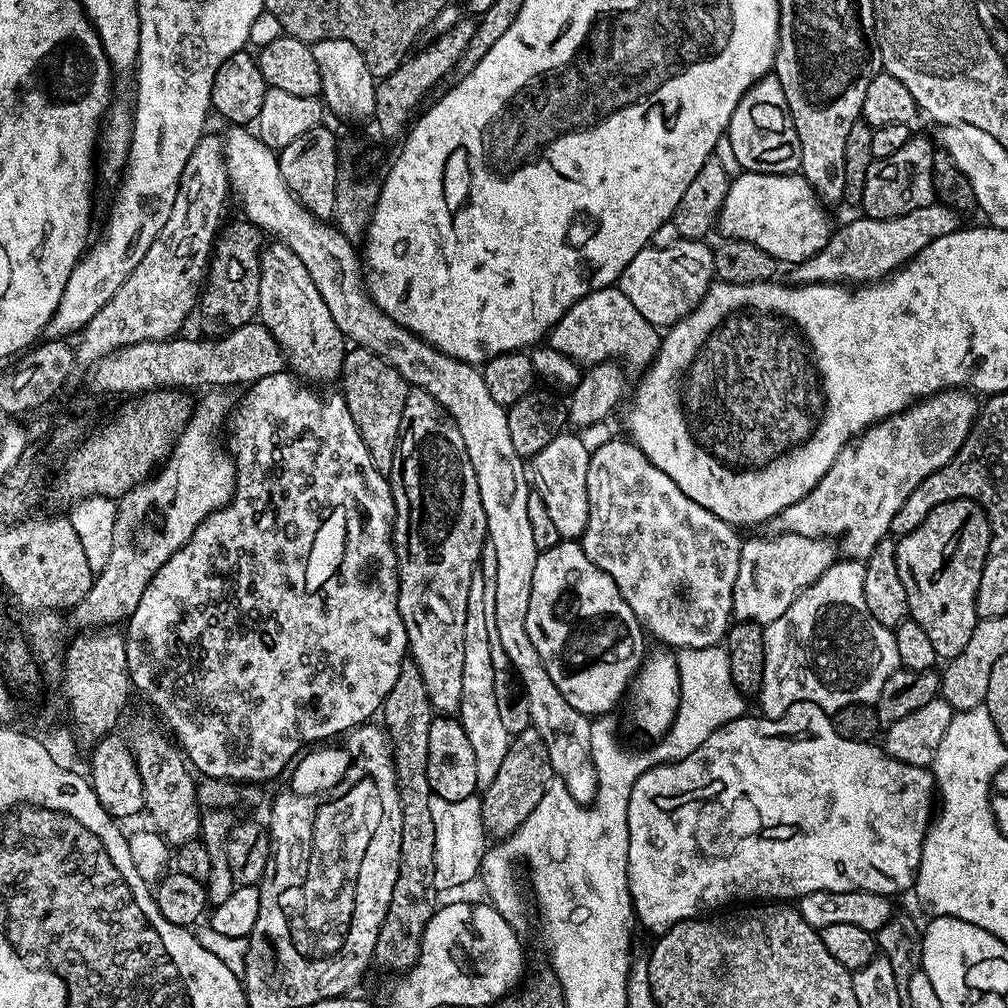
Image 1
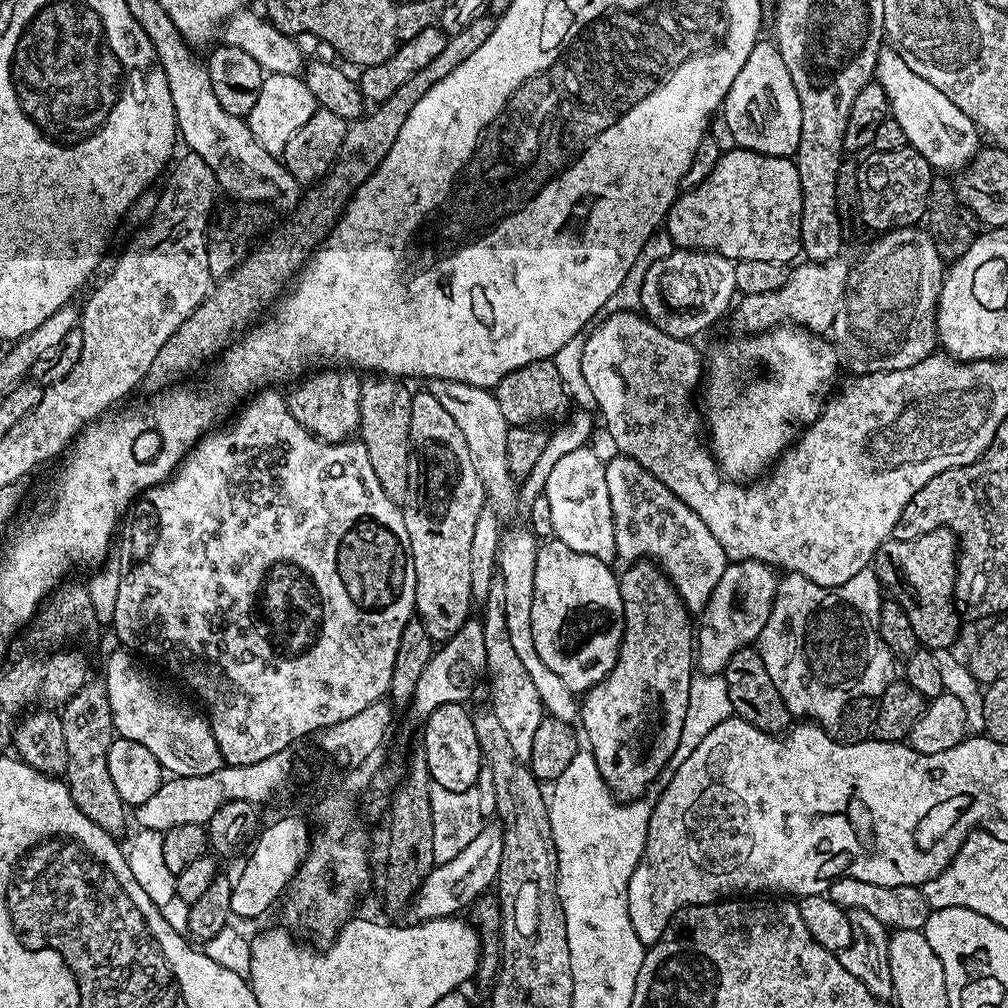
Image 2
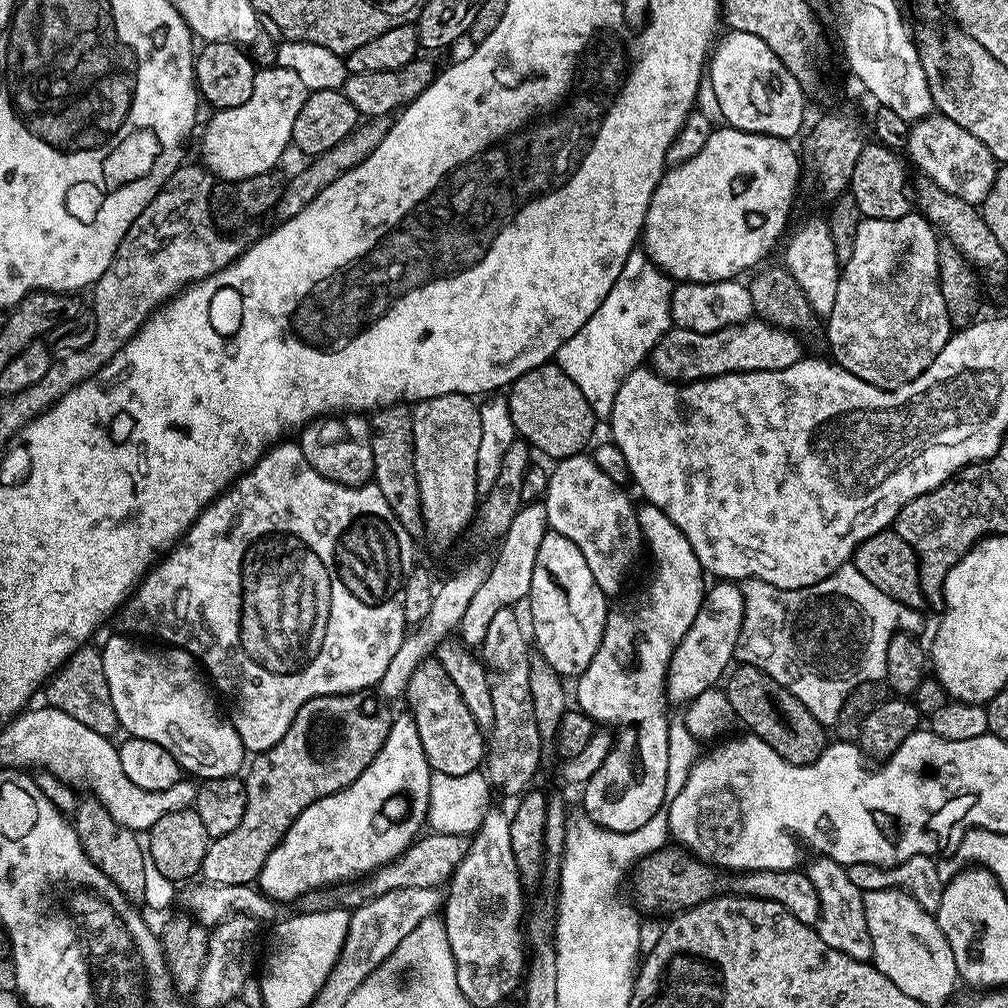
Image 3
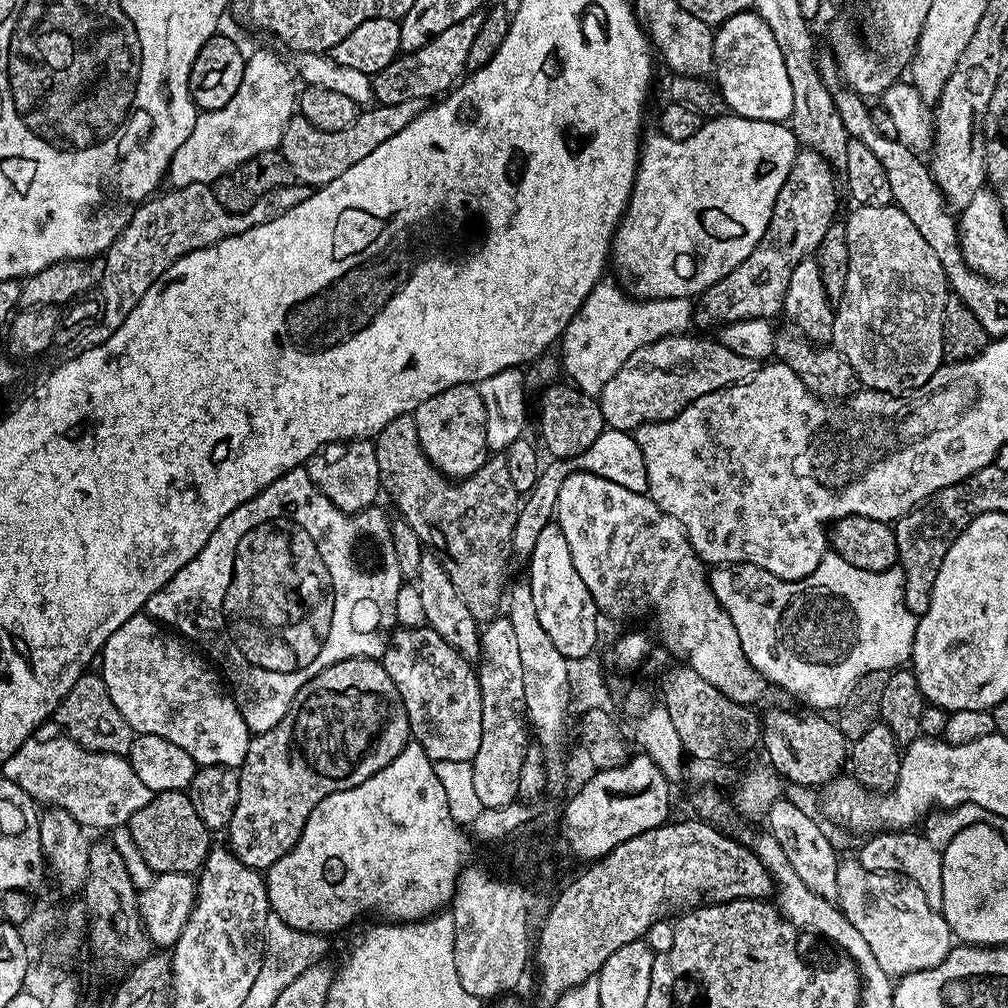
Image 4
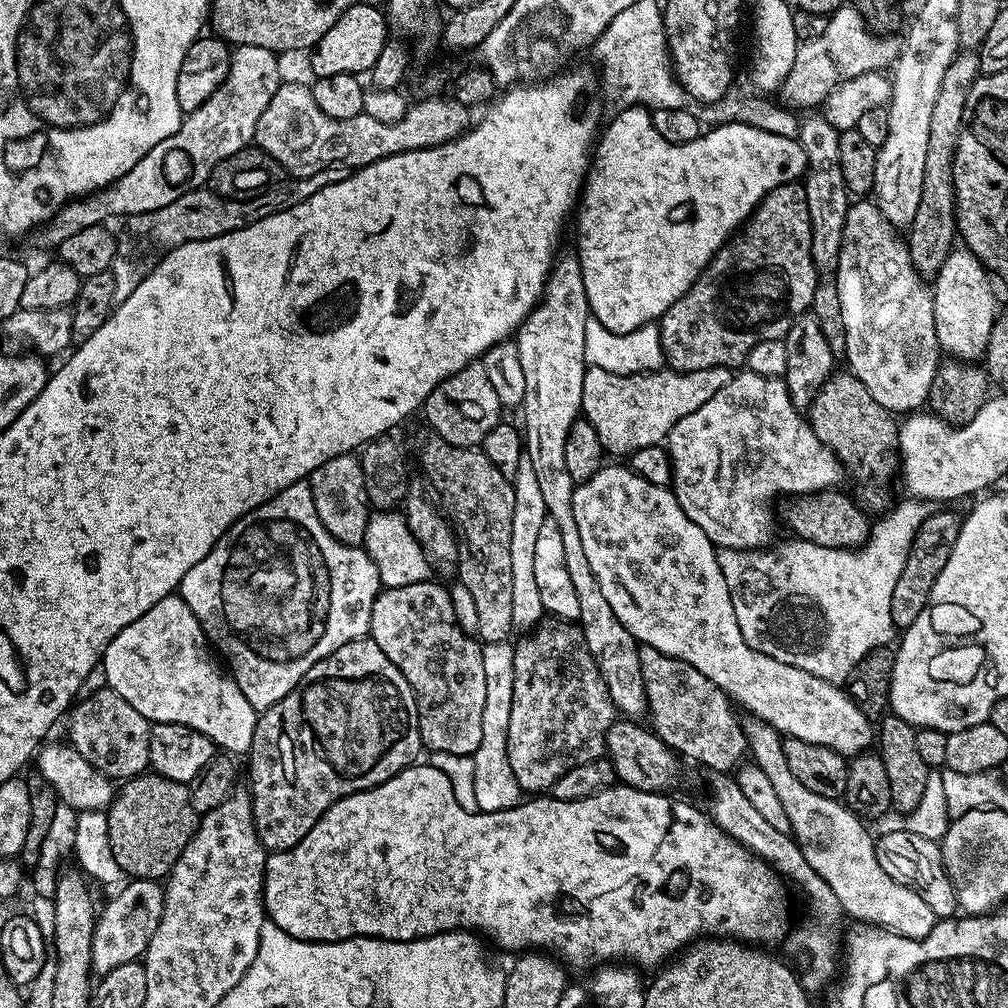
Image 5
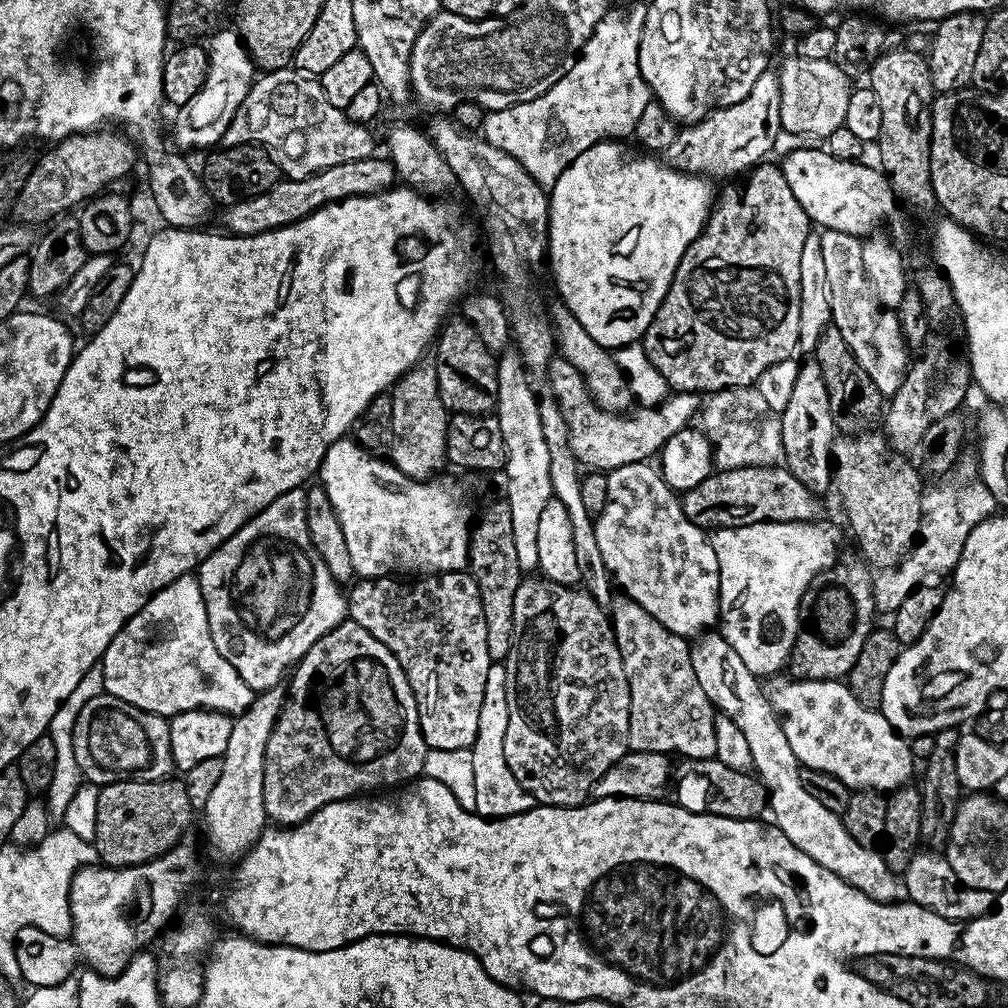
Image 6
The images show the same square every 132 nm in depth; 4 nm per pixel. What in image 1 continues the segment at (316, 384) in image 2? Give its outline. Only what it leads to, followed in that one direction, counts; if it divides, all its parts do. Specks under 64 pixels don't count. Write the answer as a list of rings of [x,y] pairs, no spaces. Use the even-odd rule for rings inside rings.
[[[281,242],[269,243],[260,254],[260,260],[258,320],[277,340],[286,357],[287,367],[301,381],[313,385],[324,384],[335,376],[337,379],[344,370],[346,341],[342,330],[334,326],[334,318],[330,318],[330,309],[326,307],[326,302],[322,302],[322,294],[318,294],[314,278],[310,278],[298,254]]]

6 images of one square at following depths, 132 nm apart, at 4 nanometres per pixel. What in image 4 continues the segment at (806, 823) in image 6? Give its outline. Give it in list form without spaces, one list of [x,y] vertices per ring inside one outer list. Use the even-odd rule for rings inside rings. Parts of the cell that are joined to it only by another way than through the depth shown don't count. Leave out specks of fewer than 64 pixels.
[[[841,859],[838,866],[838,903],[840,909],[854,922],[854,930],[866,938],[874,958],[878,958],[878,966],[886,970],[888,975],[899,978],[907,972],[917,972],[938,966],[948,957],[948,951],[954,947],[954,937],[950,926],[946,922],[944,913],[940,909],[930,906],[926,902],[926,894],[916,885],[915,879],[907,876],[898,876],[886,872],[867,872],[861,866],[859,859]]]

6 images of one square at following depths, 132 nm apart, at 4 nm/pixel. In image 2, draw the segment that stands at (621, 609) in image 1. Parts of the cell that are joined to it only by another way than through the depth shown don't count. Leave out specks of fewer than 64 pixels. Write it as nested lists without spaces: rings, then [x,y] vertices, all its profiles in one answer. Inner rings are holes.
[[[555,538],[545,539],[536,550],[534,566],[534,610],[530,622],[534,626],[534,646],[538,646],[538,658],[546,662],[573,694],[588,692],[598,682],[602,682],[614,670],[620,653],[620,643],[624,633],[624,603],[620,593],[617,573],[611,572],[605,561],[590,554],[578,554],[570,550],[566,542]]]

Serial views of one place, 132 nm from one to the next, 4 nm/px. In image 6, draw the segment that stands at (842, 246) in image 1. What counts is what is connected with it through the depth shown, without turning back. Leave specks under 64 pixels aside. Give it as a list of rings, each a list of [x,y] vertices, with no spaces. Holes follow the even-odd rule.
[[[559,354],[553,355],[549,362],[547,376],[548,388],[553,392],[549,393],[566,418],[570,450],[576,461],[588,470],[611,470],[655,457],[668,439],[693,423],[702,408],[702,400],[697,393],[673,391],[655,406],[636,406],[623,414],[607,412],[590,394],[582,373]]]

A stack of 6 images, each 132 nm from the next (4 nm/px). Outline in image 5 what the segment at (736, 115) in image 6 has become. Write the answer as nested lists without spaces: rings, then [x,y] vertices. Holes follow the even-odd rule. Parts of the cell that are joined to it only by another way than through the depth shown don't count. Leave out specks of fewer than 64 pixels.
[[[853,6],[838,9],[828,20],[829,25],[821,37],[797,43],[794,66],[790,66],[790,74],[786,74],[778,89],[780,100],[793,109],[806,107],[808,110],[812,108],[811,104],[819,105],[840,84],[858,78],[860,74],[887,69],[895,65],[900,55],[901,41],[892,34],[876,35],[864,24],[864,17]]]

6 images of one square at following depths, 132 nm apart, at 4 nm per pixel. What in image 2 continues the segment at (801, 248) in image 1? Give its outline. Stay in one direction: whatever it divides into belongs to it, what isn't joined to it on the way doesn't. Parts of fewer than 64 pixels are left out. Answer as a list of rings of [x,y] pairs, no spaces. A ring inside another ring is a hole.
[[[731,148],[721,155],[714,170],[697,188],[681,191],[666,217],[666,231],[676,248],[694,248],[717,252],[733,262],[762,258],[762,262],[791,265],[801,255],[802,182],[798,178],[795,159],[767,156],[745,148]]]

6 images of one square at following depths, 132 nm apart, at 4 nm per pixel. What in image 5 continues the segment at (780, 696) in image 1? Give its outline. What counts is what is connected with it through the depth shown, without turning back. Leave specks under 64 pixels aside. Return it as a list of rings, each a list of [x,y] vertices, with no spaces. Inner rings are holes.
[[[904,498],[904,501],[896,509],[893,507],[884,516],[886,517],[885,520],[880,520],[877,524],[875,521],[871,525],[868,539],[855,550],[850,548],[831,548],[830,546],[814,546],[814,542],[799,538],[788,538],[785,544],[778,545],[779,543],[777,543],[775,546],[769,546],[765,549],[719,549],[716,553],[718,566],[722,566],[722,574],[726,578],[726,586],[730,590],[730,598],[734,606],[734,618],[738,618],[738,630],[742,634],[742,638],[746,638],[746,642],[754,650],[758,650],[762,654],[770,654],[770,658],[778,658],[778,662],[786,662],[790,666],[798,666],[818,678],[830,681],[831,684],[843,685],[854,670],[854,666],[858,662],[862,662],[862,658],[866,658],[866,654],[870,654],[870,650],[893,643],[892,632],[894,633],[894,625],[890,618],[890,594],[894,594],[894,582],[898,578],[902,566],[906,566],[906,558],[908,557],[910,546],[922,526],[922,522],[928,515],[930,515],[930,508],[927,503],[915,498]]]

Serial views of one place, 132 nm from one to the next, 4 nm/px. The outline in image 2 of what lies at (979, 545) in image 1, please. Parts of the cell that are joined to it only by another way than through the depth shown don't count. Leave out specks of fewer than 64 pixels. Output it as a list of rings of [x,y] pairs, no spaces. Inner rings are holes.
[[[939,528],[918,538],[889,538],[876,551],[874,571],[880,587],[891,599],[906,609],[906,618],[914,626],[917,641],[926,649],[948,648],[960,632],[956,613],[956,577],[958,575],[958,537],[949,528]]]

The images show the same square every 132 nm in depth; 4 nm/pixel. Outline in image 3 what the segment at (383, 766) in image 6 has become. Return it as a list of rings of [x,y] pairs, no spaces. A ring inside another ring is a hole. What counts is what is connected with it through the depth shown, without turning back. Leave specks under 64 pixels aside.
[[[367,691],[347,692],[341,696],[319,696],[318,698],[310,698],[310,702],[306,702],[306,706],[302,706],[302,710],[298,710],[298,714],[294,714],[294,722],[290,722],[290,730],[286,730],[286,734],[282,734],[282,738],[279,742],[274,746],[270,746],[270,750],[251,757],[250,763],[246,768],[248,776],[245,775],[243,777],[244,785],[246,786],[246,814],[242,814],[242,822],[238,822],[238,826],[234,826],[234,830],[230,830],[230,834],[222,834],[211,841],[209,848],[206,850],[206,856],[202,859],[199,875],[203,877],[207,883],[221,884],[222,886],[238,886],[239,884],[251,885],[253,882],[259,881],[262,866],[266,866],[266,858],[272,853],[274,846],[278,846],[278,842],[282,842],[286,830],[290,830],[290,826],[294,826],[298,814],[302,814],[302,810],[306,810],[306,806],[310,806],[314,802],[326,798],[346,786],[350,786],[350,782],[354,782],[354,778],[358,778],[358,774],[362,774],[362,770],[366,770],[366,766],[370,766],[370,762],[376,757],[378,750],[382,750],[382,746],[386,742],[390,716],[389,713],[386,714],[380,709],[380,705],[382,705],[381,701],[377,699],[375,695],[369,694]]]

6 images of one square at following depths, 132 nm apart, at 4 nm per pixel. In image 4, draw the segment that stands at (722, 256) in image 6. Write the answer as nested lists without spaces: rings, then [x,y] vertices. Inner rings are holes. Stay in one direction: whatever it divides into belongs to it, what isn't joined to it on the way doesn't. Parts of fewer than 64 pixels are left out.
[[[804,148],[797,151],[790,174],[786,174],[786,182],[782,182],[782,190],[778,190],[766,234],[762,234],[746,262],[734,266],[726,278],[700,293],[694,304],[696,324],[708,328],[711,324],[720,326],[725,322],[733,324],[754,318],[772,320],[783,313],[786,286],[790,286],[794,266],[809,259],[819,249],[826,230],[830,230],[837,219],[836,179],[837,173],[831,165],[814,150]]]

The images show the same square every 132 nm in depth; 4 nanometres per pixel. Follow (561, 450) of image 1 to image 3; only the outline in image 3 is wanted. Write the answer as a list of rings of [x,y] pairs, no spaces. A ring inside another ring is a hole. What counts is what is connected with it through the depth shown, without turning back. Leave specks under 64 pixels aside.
[[[581,454],[561,460],[551,469],[548,491],[542,497],[549,529],[570,538],[570,542],[582,550],[594,582],[598,582],[609,598],[617,595],[616,572],[626,571],[636,551],[642,548],[637,505],[632,505],[631,498],[623,491],[621,485],[599,469],[591,455]]]

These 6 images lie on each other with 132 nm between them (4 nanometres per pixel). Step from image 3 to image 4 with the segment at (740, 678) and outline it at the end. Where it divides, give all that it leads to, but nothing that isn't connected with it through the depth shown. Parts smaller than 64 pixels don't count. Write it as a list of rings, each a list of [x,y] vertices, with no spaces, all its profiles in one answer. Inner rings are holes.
[[[772,708],[768,713],[763,713],[762,749],[768,755],[767,763],[777,777],[787,783],[819,789],[831,784],[845,771],[850,760],[850,742],[842,734],[835,719],[827,720],[824,714],[810,715],[814,716],[791,716],[780,708]]]

